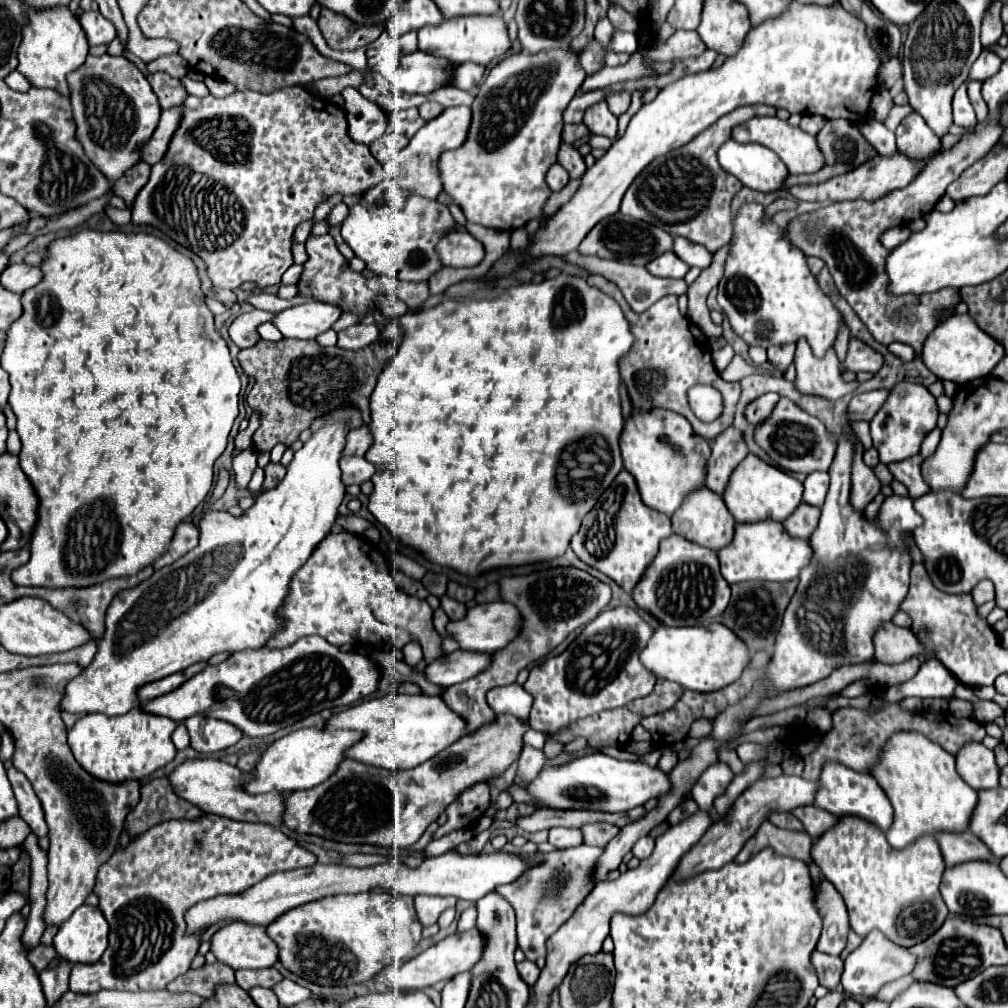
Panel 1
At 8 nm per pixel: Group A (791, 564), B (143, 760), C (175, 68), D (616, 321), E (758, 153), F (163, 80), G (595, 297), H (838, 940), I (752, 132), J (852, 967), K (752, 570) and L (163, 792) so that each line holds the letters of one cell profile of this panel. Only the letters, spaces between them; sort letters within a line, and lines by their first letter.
A K
B
C
D G
E
F
H
I
J
L

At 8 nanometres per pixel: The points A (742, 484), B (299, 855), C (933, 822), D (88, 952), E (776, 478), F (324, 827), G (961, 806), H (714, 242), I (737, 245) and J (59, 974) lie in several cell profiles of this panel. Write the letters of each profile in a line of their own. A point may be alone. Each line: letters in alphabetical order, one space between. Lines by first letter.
A E
B
C G
D
F
H
I
J

